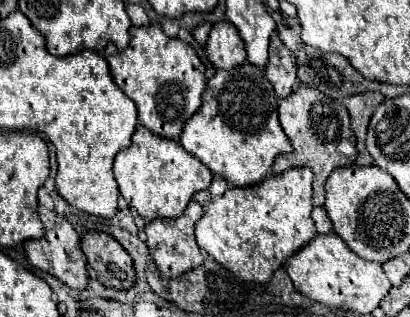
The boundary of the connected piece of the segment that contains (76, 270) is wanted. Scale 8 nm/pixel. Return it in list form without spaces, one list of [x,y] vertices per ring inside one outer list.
[[[38,206],[38,216],[46,228],[46,234],[42,240],[28,240],[24,244],[24,250],[26,250],[26,256],[28,256],[28,262],[38,268],[38,270],[44,270],[48,274],[52,274],[54,278],[62,280],[68,288],[72,290],[84,290],[88,286],[88,264],[86,264],[86,256],[80,248],[80,236],[78,232],[72,228],[72,224],[64,218],[60,218],[54,210],[48,210],[44,206]]]

